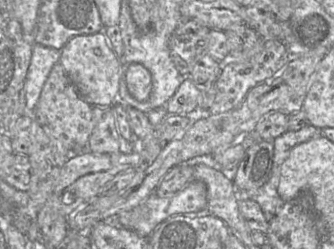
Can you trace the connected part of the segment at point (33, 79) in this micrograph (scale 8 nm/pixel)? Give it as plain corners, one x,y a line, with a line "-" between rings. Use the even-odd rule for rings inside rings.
33,44
32,55
30,64
27,70
24,92
25,92
25,106
27,110
33,111
33,117
35,117
35,107
39,101
42,89
53,66
60,62
61,50
57,50
50,47
45,47
40,44

